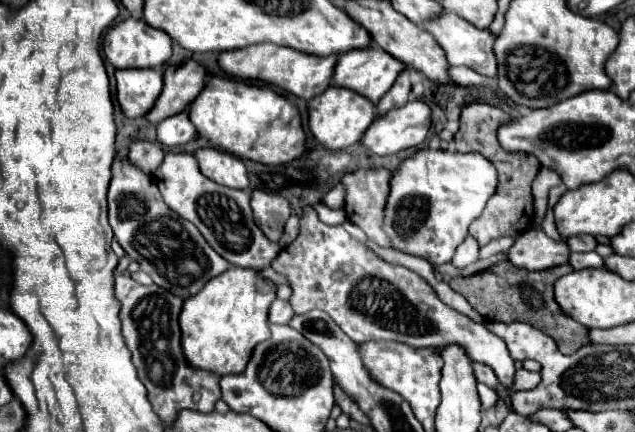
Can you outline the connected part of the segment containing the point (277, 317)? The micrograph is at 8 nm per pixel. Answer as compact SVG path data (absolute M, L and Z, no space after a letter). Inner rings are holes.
M273 300L273 304L269 306L269 322L273 324L287 324L293 316L293 308L287 300Z

